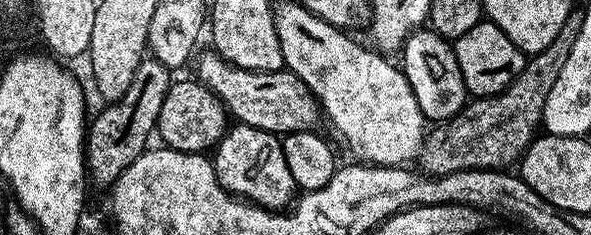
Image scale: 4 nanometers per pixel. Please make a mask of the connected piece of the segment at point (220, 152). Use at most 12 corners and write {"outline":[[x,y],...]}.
{"outline":[[235,124],[212,160],[235,197],[285,210],[296,186],[282,142]]}

